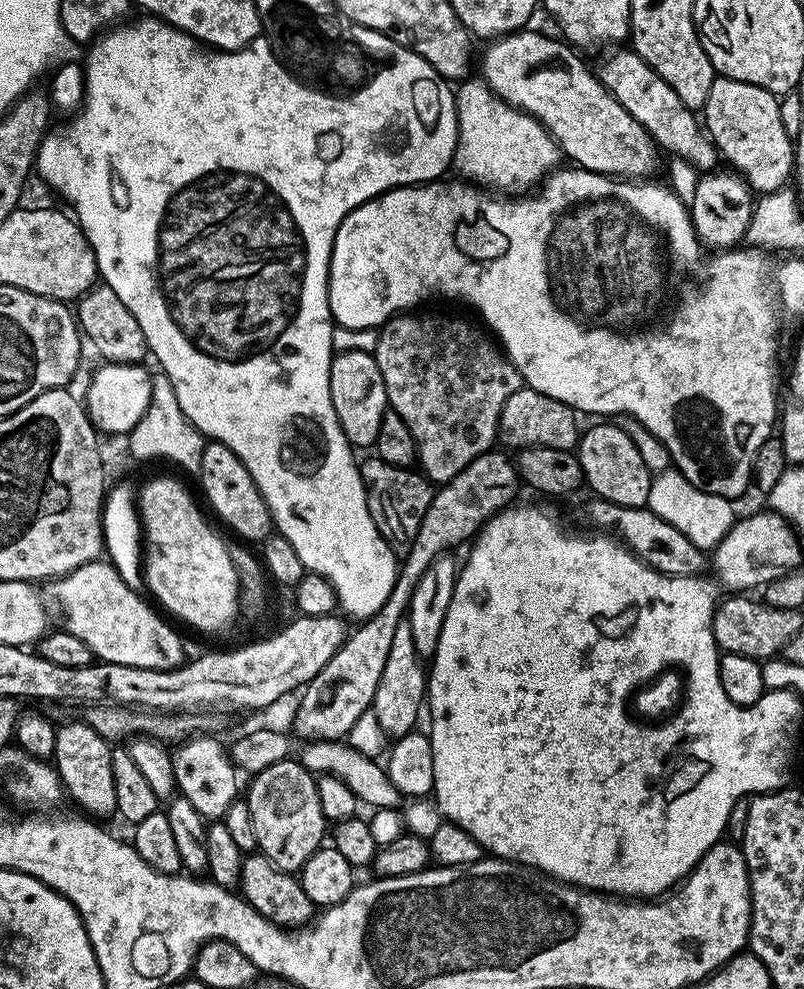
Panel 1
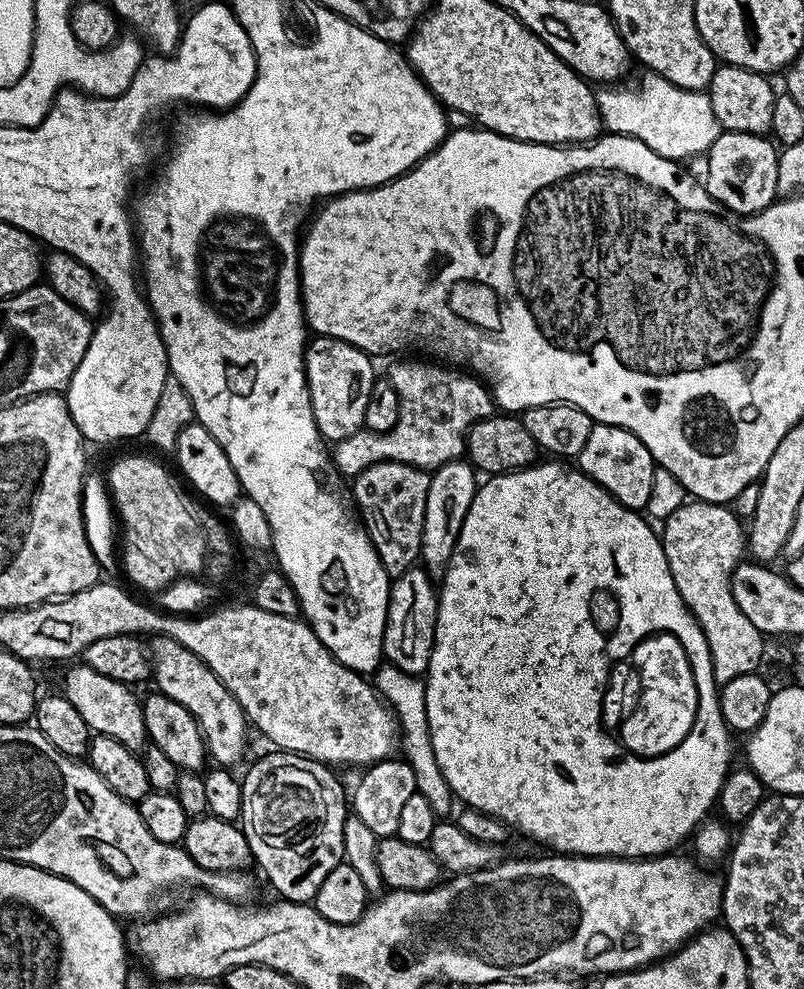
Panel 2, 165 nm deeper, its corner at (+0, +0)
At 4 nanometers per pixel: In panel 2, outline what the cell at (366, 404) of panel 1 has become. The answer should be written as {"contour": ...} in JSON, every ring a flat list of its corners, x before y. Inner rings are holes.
{"contour":[[316,336,309,341,305,351,307,386,315,425,325,441,346,442,363,429,366,405,376,381,371,360,369,353,332,336]]}

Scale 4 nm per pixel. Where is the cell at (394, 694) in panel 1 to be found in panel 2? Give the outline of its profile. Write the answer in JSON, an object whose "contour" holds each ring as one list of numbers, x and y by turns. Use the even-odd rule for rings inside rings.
{"contour":[[413,566,391,581,388,590,388,613,384,627,383,659,406,670,406,674,423,677,436,641,436,606,438,588,423,567]]}

